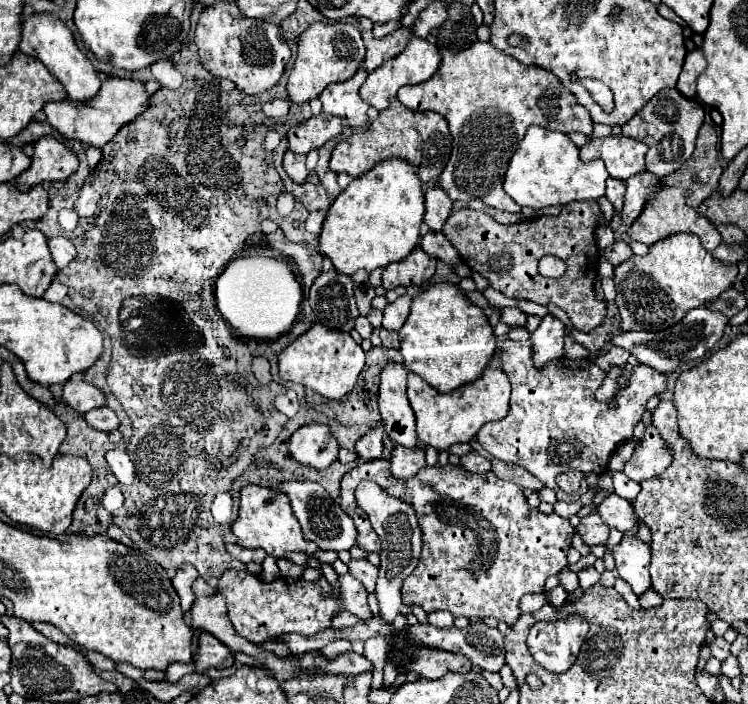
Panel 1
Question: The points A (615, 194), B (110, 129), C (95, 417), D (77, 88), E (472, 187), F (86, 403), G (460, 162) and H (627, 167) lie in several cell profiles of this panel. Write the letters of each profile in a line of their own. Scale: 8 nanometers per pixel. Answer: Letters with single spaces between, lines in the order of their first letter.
A
B
C
D
E G
F
H

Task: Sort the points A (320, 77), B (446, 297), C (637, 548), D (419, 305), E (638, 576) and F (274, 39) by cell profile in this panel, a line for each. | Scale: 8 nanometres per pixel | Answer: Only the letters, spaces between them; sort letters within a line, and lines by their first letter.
A
B D
C E
F

